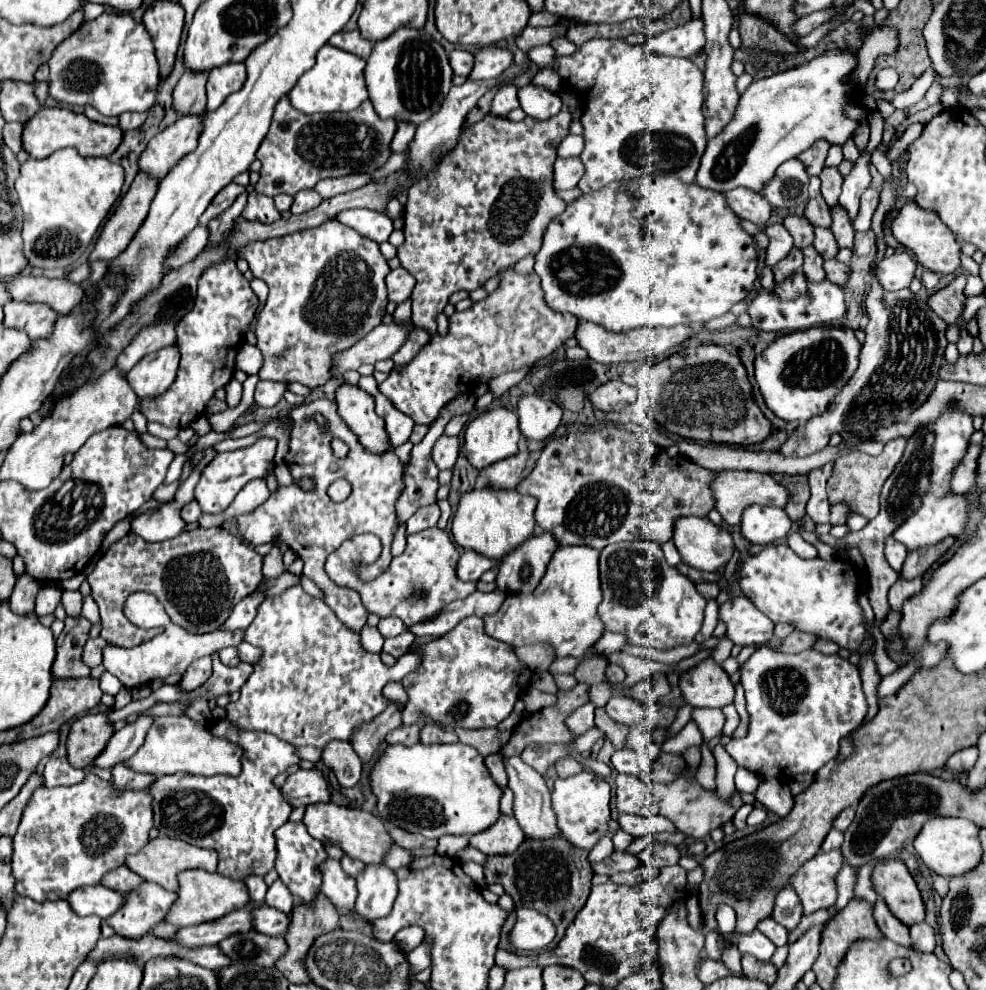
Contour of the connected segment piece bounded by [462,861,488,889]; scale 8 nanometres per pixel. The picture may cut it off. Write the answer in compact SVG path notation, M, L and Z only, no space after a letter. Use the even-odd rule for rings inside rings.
M468 861L468 863L462 865L462 869L464 869L464 871L466 871L466 873L480 885L480 889L486 889L486 887L488 887L486 881L484 881L484 869L482 869L482 865Z

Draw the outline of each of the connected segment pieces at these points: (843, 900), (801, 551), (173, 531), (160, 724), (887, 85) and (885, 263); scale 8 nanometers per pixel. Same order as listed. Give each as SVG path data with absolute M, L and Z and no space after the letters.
M844 867L844 871L838 875L838 901L836 905L830 909L830 919L838 913L838 909L842 909L844 905L848 905L848 901L852 899L852 891L854 891L854 869L852 867Z
M794 533L794 535L788 535L788 545L792 547L792 551L794 551L796 555L800 555L800 557L804 557L804 559L818 557L818 551L816 551L816 547L814 547L812 543L804 541L804 539L802 539L798 533Z
M194 469L190 477L180 485L176 497L158 509L148 509L146 513L138 515L132 521L132 531L144 537L146 541L164 541L178 537L186 527L186 521L180 517L180 511L186 503L194 499L194 487L198 479L200 479L200 469Z
M156 717L152 729L146 733L146 741L138 753L126 761L126 765L138 773L152 775L172 775L172 773L192 773L192 775L240 775L242 753L236 743L228 739L214 737L206 725L200 725L188 717Z
M884 67L878 71L874 85L878 91L892 91L896 83L898 83L898 73L892 67Z
M896 253L878 263L878 281L886 291L908 289L916 273L916 261L908 253Z

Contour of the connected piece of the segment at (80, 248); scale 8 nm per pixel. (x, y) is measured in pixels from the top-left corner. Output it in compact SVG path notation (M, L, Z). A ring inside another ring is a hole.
M58 149L46 159L28 159L20 165L20 177L16 179L16 191L24 211L24 255L30 261L30 267L40 269L70 269L78 263L92 237L96 235L100 223L110 213L112 205L120 197L124 185L124 169L110 159L86 159L80 157L76 149Z

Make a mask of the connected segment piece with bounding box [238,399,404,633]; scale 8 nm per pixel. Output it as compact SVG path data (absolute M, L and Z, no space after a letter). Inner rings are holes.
M318 399L312 403L304 403L292 409L290 417L294 419L294 429L292 429L290 453L286 455L286 463L290 467L294 483L288 487L280 487L278 493L270 495L270 499L264 505L260 505L256 511L238 517L238 529L242 537L252 545L270 543L274 537L288 543L288 547L304 561L302 573L310 577L324 593L322 597L324 603L338 615L338 619L344 625L348 625L348 629L360 633L368 617L360 601L360 595L352 589L334 585L324 573L324 561L332 553L334 547L340 547L340 543L350 539L352 535L374 533L382 539L382 552L378 561L370 565L360 563L354 571L362 581L372 581L376 579L376 573L384 573L388 569L393 559L391 545L394 541L394 533L398 529L396 497L400 497L400 489L404 489L404 481L400 481L400 473L404 473L402 463L393 450L388 450L381 455L368 455L368 451L358 443L358 437L348 429L348 425L336 413L334 401ZM316 413L322 413L328 419L330 433L322 433L322 429L314 421ZM332 437L338 437L348 445L350 453L346 459L338 459L334 455L330 447ZM304 477L310 477L314 481L316 487L312 491L304 491L300 487L300 479ZM336 479L346 479L352 485L350 497L342 503L330 501L326 493L330 483Z

